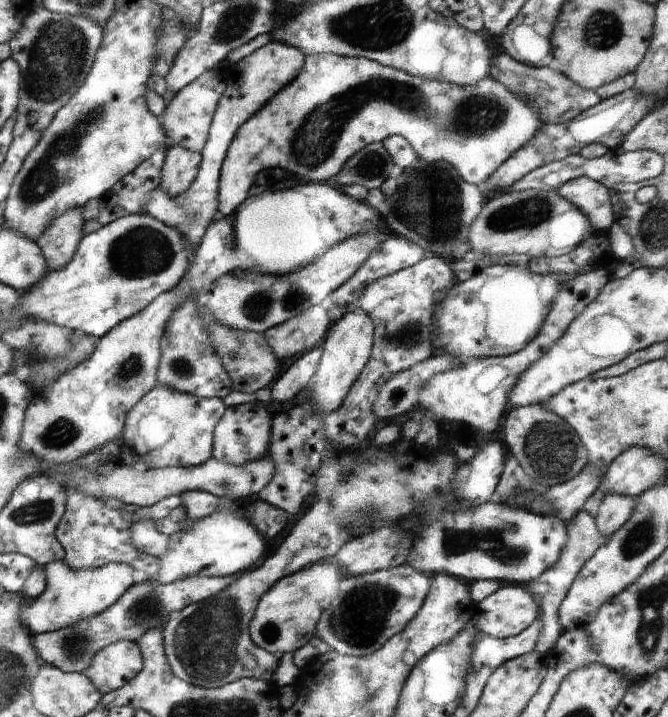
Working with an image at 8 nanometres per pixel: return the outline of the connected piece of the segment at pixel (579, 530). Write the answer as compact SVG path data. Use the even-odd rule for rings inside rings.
M583 508L567 522L567 527L569 528L569 544L566 545L561 560L552 569L546 570L536 581L525 584L527 590L530 590L530 593L534 594L534 598L538 597L539 601L542 602L542 618L539 618L539 620L543 623L543 630L537 642L536 650L543 655L548 654L556 644L558 638L560 638L562 632L558 620L559 606L562 600L566 598L566 594L570 590L570 586L572 586L576 575L580 572L580 568L592 558L592 555L600 546L604 546L610 540L610 536L604 536L598 530L593 516L590 516L590 513L586 512Z

